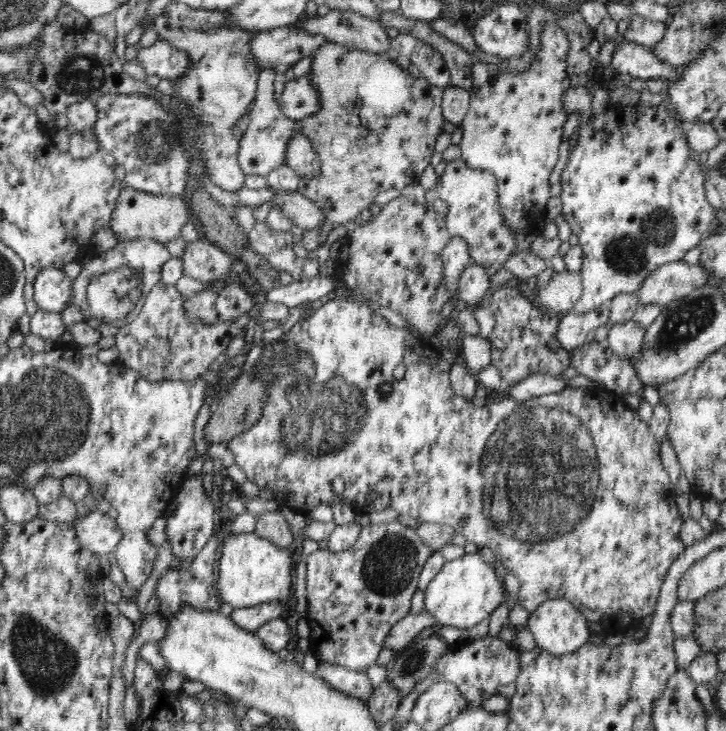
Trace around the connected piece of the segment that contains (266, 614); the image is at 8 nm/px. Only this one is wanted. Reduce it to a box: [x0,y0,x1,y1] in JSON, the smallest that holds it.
[229,602,286,633]

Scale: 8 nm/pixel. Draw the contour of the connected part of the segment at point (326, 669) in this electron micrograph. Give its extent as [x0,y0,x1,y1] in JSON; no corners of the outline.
[315,655,373,701]

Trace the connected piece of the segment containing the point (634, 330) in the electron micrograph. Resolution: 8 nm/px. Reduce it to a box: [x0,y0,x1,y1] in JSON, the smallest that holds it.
[607,321,646,358]

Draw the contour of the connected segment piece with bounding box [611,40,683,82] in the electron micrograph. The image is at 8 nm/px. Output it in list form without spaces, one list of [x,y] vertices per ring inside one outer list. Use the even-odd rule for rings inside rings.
[[[623,40],[615,44],[611,67],[620,74],[629,74],[631,78],[648,80],[663,78],[664,81],[677,81],[681,76],[682,66],[670,66],[662,62],[651,48]]]

